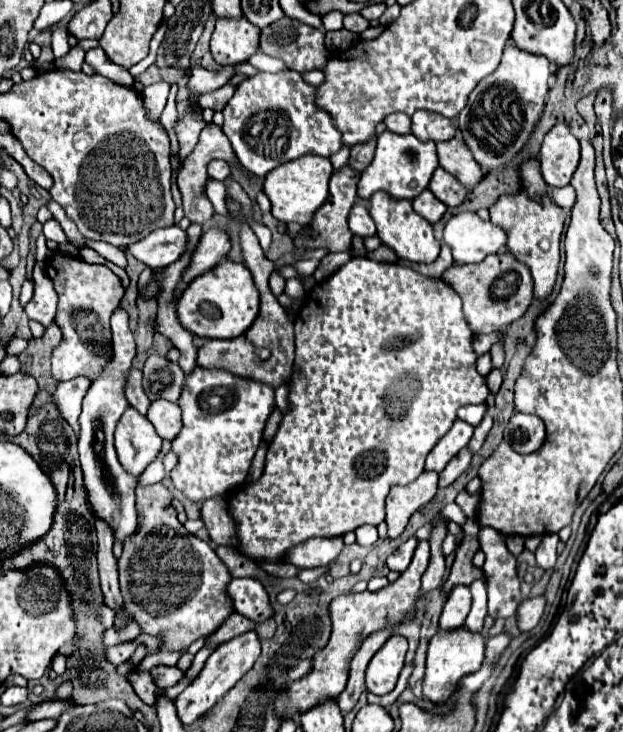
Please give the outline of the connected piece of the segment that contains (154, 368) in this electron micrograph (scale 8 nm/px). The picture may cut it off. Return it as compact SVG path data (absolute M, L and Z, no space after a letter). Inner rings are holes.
M154 353L146 359L142 371L144 371L144 391L150 401L154 399L178 401L186 379L178 363L172 363L168 357Z

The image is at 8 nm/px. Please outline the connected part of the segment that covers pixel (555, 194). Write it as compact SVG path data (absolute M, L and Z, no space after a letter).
M566 185L566 187L560 187L560 189L552 189L550 195L552 195L554 203L567 214L567 217L570 217L572 205L574 205L574 199L576 199L574 187L572 185Z

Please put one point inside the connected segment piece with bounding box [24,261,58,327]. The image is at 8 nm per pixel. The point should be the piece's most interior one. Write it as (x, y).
(42, 306)

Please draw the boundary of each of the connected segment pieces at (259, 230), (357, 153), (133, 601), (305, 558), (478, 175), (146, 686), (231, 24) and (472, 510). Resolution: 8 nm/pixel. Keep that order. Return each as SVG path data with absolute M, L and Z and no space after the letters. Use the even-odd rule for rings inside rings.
M250 219L250 226L252 227L252 230L254 231L256 236L258 237L260 246L262 247L264 252L266 252L269 249L270 244L272 242L271 231L266 226L258 224L252 219Z
M376 137L368 139L368 143L358 143L356 147L352 147L352 153L350 153L350 165L356 169L356 171L364 171L368 167L368 163L372 161L372 155L374 155L374 149L376 149Z
M160 483L148 487L136 487L138 527L124 541L124 551L118 559L120 591L124 597L124 607L116 611L114 627L120 627L124 619L136 619L136 623L140 623L140 635L154 635L162 639L160 647L154 653L164 653L164 651L186 653L194 641L212 635L232 613L232 601L228 599L228 593L224 593L224 585L228 585L228 579L232 579L228 569L206 541L198 539L196 535L190 535L184 529L184 525L176 519L176 511L170 503L172 495Z
M308 539L300 547L294 547L286 561L296 567L322 567L330 565L344 547L344 539Z
M460 137L438 143L438 157L440 165L468 189L476 187L484 179L482 167L476 163L476 159L472 159L472 151L468 151L468 145Z
M144 671L144 673L130 673L128 681L132 683L134 691L138 693L138 697L144 703L154 705L154 701L156 701L156 685L152 683L152 677L150 677L148 671Z
M216 19L210 41L210 51L216 63L242 63L258 51L260 29L252 27L248 19Z
M464 489L458 494L455 502L461 507L468 517L475 517L479 509L481 501L480 493L477 495L470 495Z

